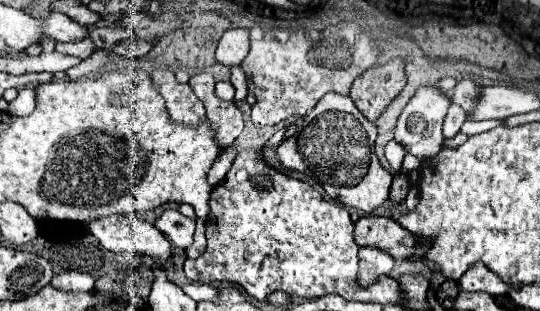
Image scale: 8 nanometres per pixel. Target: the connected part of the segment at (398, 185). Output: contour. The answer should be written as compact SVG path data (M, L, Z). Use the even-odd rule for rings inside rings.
M405 172L395 174L393 184L391 184L391 194L389 194L389 200L391 200L393 204L401 204L401 202L405 200L407 192L409 192L409 178L407 178L407 174L405 174Z

